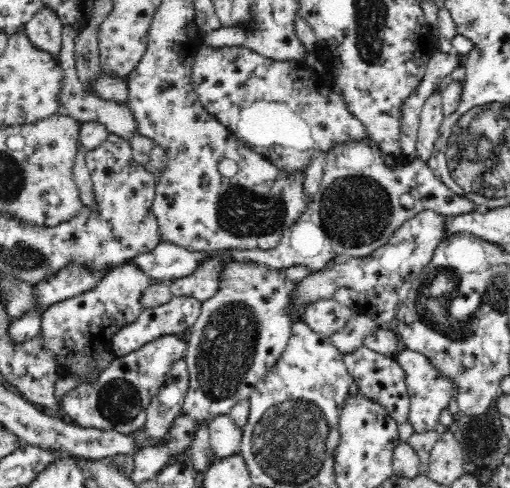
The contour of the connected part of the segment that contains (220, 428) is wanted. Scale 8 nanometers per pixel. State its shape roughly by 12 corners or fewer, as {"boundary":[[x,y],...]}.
{"boundary":[[229,415],[208,424],[215,457],[241,453],[243,427]]}

